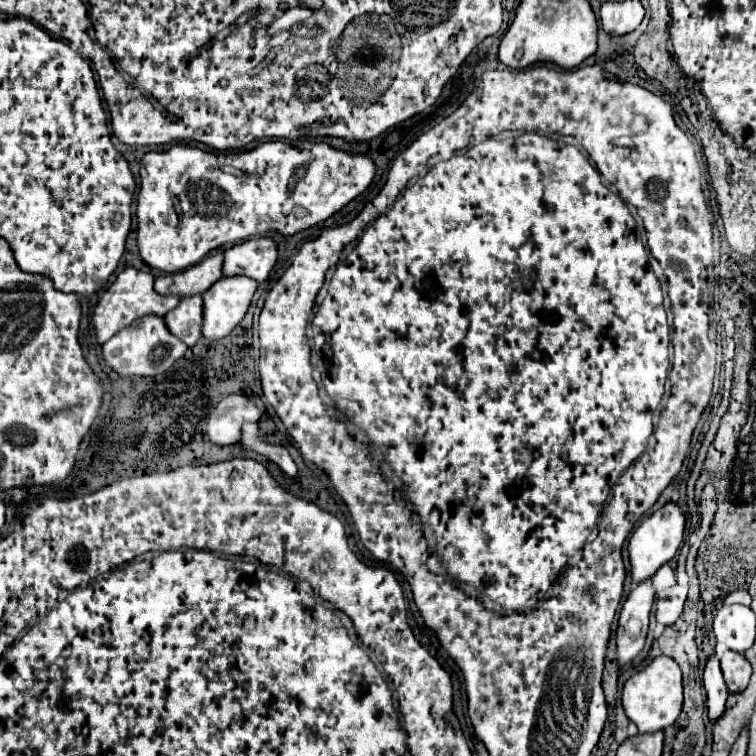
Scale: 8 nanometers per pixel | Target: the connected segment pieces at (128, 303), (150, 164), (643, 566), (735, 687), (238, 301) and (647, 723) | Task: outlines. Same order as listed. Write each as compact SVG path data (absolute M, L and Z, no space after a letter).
M126 267L118 273L116 281L102 293L96 309L94 309L94 327L96 327L96 339L98 343L106 343L118 329L128 327L134 319L154 313L154 315L166 315L170 309L174 309L182 301L180 295L160 295L154 289L154 275L148 271L140 271L134 267Z
M266 141L250 151L212 153L192 145L172 145L166 151L148 151L140 161L138 191L138 249L142 259L160 271L178 273L196 265L212 249L260 237L274 229L282 235L294 235L302 229L326 221L358 197L374 179L376 163L372 155L346 153L328 143L302 141L298 147L282 141Z
M664 505L662 509L654 511L648 519L644 519L638 525L638 529L632 533L630 543L628 543L632 587L650 579L658 571L658 567L668 563L676 555L676 551L684 539L684 525L686 525L686 517L680 511L680 507L676 507L676 505Z
M728 649L728 651L722 653L720 663L722 663L722 673L724 673L724 679L726 679L728 691L730 693L742 691L748 685L750 675L752 675L752 667L750 667L748 659L742 653Z
M232 275L222 277L204 291L204 337L212 341L226 337L244 319L256 289L258 281L246 275Z
M666 655L656 657L646 669L624 683L622 705L628 719L636 723L638 733L654 733L672 725L682 711L682 671L678 663Z

